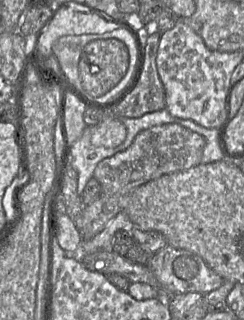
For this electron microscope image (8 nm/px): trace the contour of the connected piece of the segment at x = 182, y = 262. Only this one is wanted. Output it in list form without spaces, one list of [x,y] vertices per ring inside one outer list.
[[[170,245],[152,255],[147,267],[171,296],[194,292],[204,295],[224,282],[200,256]]]

